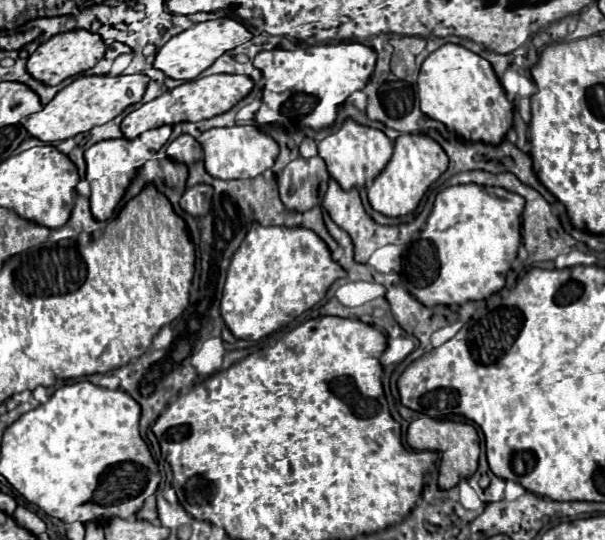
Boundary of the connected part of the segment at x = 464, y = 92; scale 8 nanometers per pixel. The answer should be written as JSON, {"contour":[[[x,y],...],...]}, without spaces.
{"contour":[[[443,44],[435,52],[431,52],[421,66],[417,86],[419,86],[421,112],[437,122],[443,122],[449,130],[455,130],[459,136],[463,136],[469,142],[499,144],[513,124],[513,104],[507,100],[505,90],[503,90],[497,74],[493,72],[491,64],[485,58],[481,58],[479,54],[467,50],[459,44]]]}

